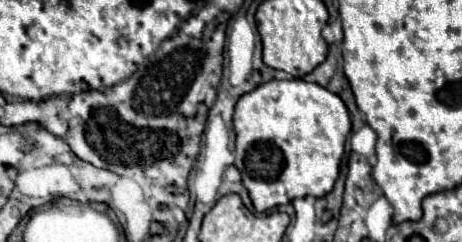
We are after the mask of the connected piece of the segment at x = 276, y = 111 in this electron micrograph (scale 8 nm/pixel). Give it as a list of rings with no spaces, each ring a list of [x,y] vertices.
[[[302,79],[268,81],[244,93],[234,109],[236,161],[256,211],[286,205],[296,197],[326,195],[338,177],[350,117],[342,99]]]

